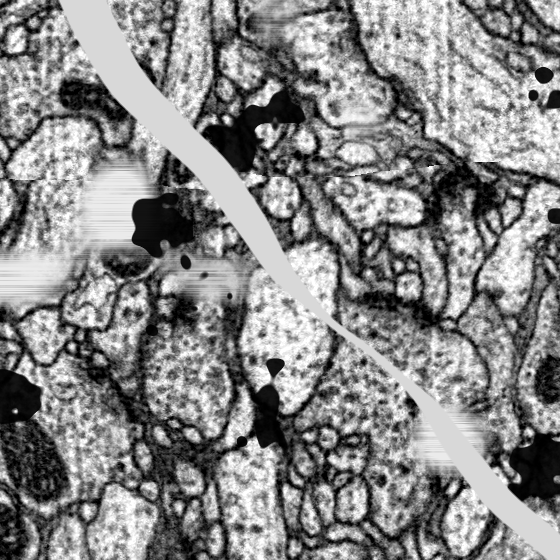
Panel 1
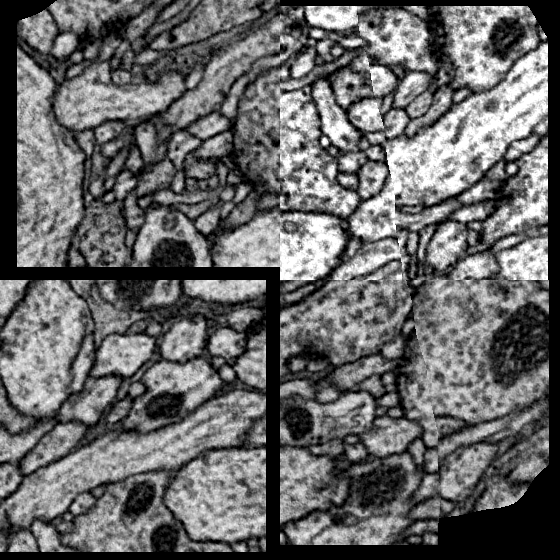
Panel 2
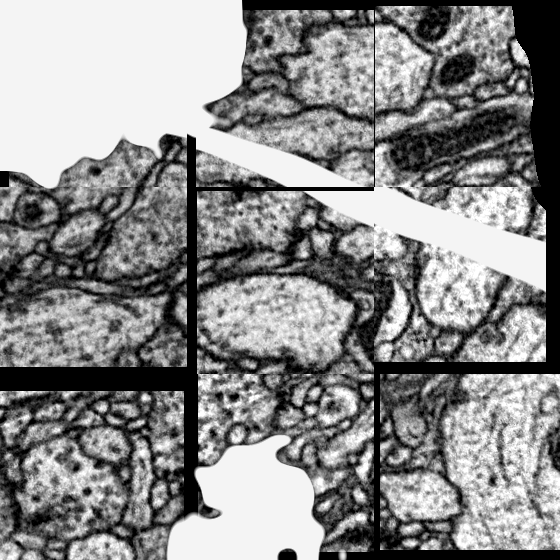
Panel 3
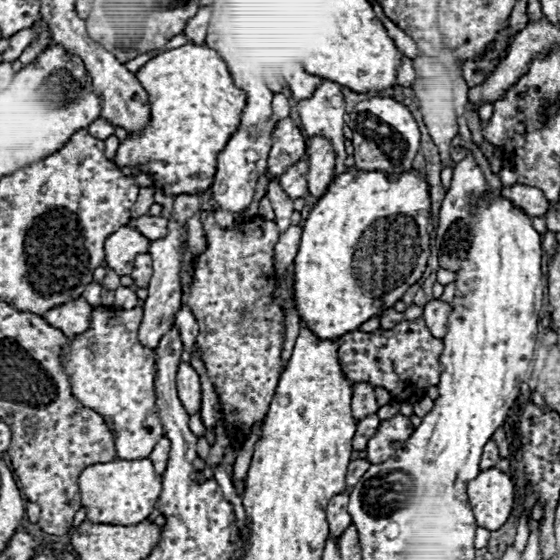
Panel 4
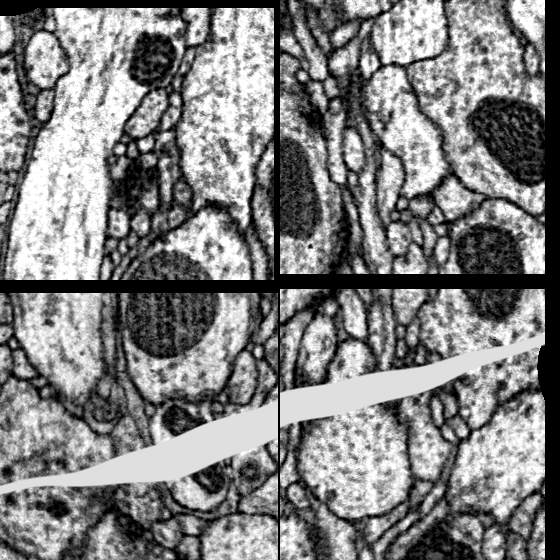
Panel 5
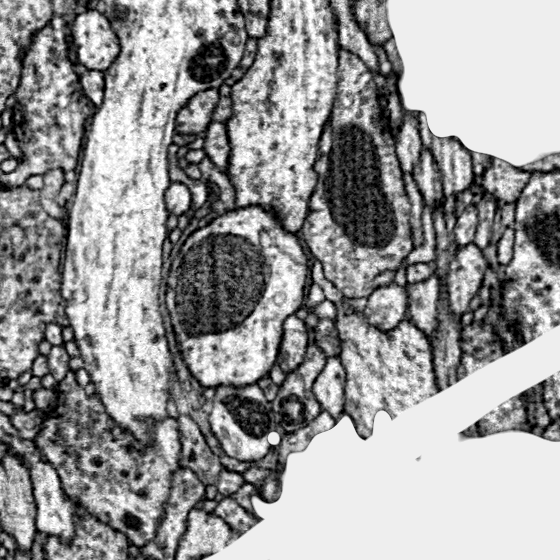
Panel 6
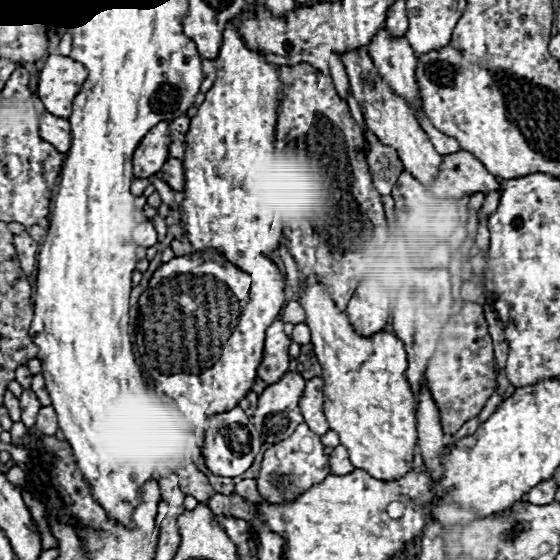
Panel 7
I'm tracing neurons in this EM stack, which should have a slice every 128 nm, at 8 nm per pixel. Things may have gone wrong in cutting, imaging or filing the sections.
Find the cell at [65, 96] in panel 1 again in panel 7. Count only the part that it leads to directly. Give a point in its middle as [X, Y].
[518, 542]

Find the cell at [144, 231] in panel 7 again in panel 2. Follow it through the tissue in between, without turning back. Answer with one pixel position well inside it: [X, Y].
[221, 146]

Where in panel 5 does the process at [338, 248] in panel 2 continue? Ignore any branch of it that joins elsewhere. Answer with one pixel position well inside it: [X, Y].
[178, 349]

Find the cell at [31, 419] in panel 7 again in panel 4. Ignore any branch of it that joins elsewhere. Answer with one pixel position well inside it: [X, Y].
[555, 220]

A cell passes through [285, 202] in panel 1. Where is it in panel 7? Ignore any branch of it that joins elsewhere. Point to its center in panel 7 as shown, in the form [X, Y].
[312, 404]

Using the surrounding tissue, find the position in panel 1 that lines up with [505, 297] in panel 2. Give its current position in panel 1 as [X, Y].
[91, 476]

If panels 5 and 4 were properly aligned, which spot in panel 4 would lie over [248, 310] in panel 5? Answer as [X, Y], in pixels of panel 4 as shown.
[311, 243]

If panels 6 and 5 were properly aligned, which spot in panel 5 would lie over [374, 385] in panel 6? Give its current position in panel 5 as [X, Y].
[315, 438]

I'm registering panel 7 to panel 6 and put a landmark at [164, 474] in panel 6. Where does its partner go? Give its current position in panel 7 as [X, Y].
[141, 512]

